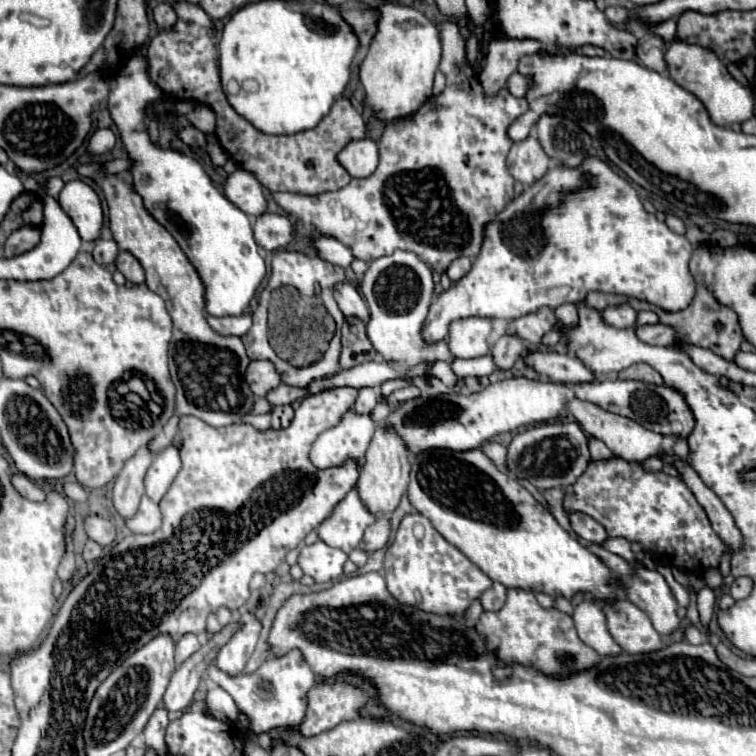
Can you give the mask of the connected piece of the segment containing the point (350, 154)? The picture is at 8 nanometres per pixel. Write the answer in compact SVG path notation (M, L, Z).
M370 137L356 139L350 141L336 159L354 179L370 177L378 167L378 145Z

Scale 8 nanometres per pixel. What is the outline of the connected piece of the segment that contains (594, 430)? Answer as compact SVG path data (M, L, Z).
M578 399L570 401L570 403L568 403L568 409L570 409L570 413L578 419L578 423L582 425L582 429L584 429L588 435L598 437L600 441L604 441L612 453L616 453L618 457L622 457L622 459L626 459L626 461L642 463L642 461L646 461L648 457L658 457L658 455L668 453L668 451L664 449L664 445L662 445L664 437L662 437L660 433L654 433L654 431L650 431L650 429L644 429L642 425L638 425L638 423L632 421L632 419L626 419L626 417L616 415L616 413L610 413L610 411L606 411L606 409L598 407L598 405L594 405L594 403L578 401Z

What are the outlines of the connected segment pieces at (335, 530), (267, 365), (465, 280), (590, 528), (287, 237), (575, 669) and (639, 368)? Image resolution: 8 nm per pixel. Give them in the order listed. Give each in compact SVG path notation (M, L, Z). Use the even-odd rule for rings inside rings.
M356 489L338 503L338 507L332 511L330 519L318 527L318 537L336 549L342 549L344 553L350 553L358 547L362 541L362 535L370 523L374 523L376 515L370 515L366 507L362 507L362 501L358 499Z
M252 361L246 369L244 379L252 389L252 393L258 397L264 397L270 389L280 385L280 375L276 373L270 361Z
M586 157L578 167L556 165L518 197L512 197L504 211L484 227L484 241L470 271L434 299L422 333L426 341L440 341L446 339L448 323L454 319L484 317L510 321L542 305L578 303L592 291L634 295L664 311L682 311L694 297L694 279L688 271L692 251L694 247L684 235L670 231L666 223L644 211L634 187L600 157Z
M572 513L568 515L570 517L570 523L572 523L572 529L586 541L590 543L596 543L596 545L602 545L606 539L608 539L608 533L606 529L594 521L592 517L588 515L582 515L582 513Z
M262 213L254 223L254 239L268 251L278 251L294 241L294 227L286 215Z
M508 589L504 607L496 613L482 613L476 631L484 639L488 653L496 653L492 675L498 683L512 675L512 665L534 667L542 675L558 677L586 671L600 661L600 655L578 639L572 617L558 609L542 609L532 591Z
M636 363L630 365L628 369L618 373L620 379L638 379L638 381L648 381L648 383L664 383L662 377L658 375L658 371L654 371L648 363Z

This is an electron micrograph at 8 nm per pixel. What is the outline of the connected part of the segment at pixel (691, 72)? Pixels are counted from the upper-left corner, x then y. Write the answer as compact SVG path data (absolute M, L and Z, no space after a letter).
M674 41L666 51L666 65L672 79L682 87L686 87L690 93L694 93L704 107L710 113L710 119L718 125L730 125L730 123L744 123L750 117L754 117L754 95L752 89L742 87L726 69L726 65L716 57L714 51L690 43L678 43Z

